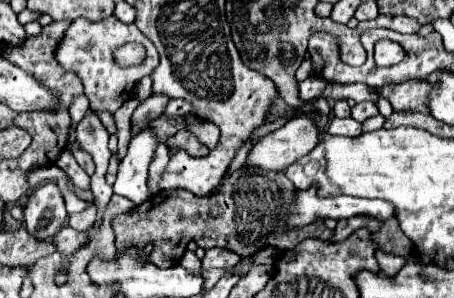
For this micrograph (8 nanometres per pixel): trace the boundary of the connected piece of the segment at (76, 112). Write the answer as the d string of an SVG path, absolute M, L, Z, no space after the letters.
M84 94L76 96L73 99L71 108L69 110L69 113L72 119L72 125L71 125L71 130L69 134L68 145L71 144L73 140L75 140L75 128L79 120L81 120L81 118L83 118L86 112L90 109L89 107L90 107L89 101Z

